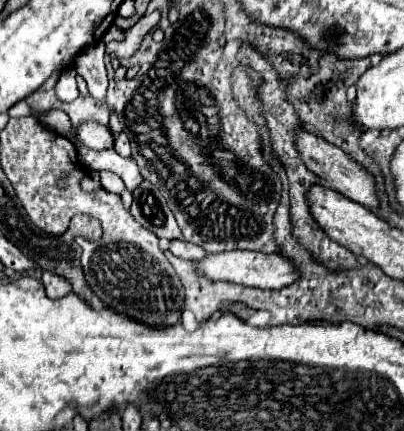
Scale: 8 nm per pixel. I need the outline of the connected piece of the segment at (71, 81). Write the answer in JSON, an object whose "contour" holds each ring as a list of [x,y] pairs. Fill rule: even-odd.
{"contour":[[[70,69],[70,71],[64,71],[64,75],[60,75],[54,91],[56,91],[56,97],[64,103],[70,103],[78,97],[78,87],[76,87],[76,71]]]}

